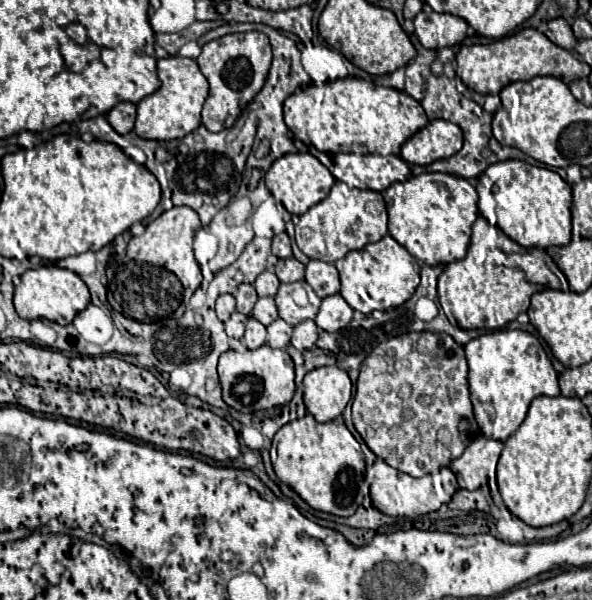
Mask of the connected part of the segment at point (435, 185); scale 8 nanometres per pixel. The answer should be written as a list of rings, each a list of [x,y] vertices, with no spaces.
[[[420,174],[384,190],[388,208],[388,234],[402,244],[418,262],[428,266],[446,266],[466,256],[470,230],[478,218],[476,188],[460,176]]]

